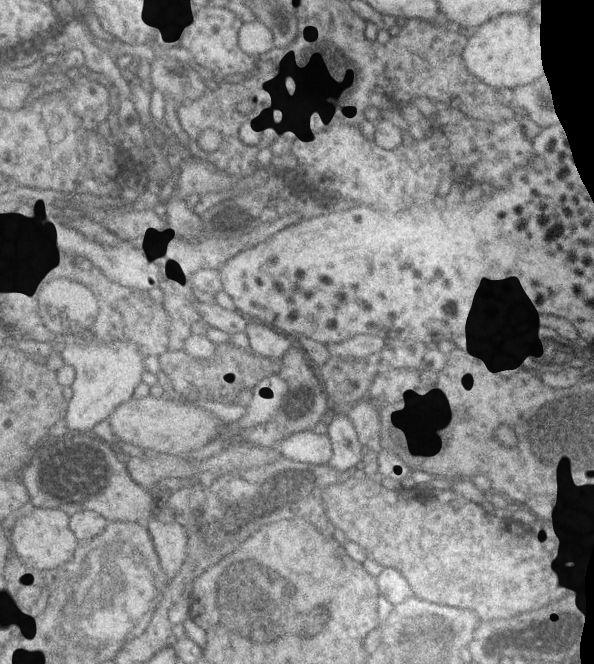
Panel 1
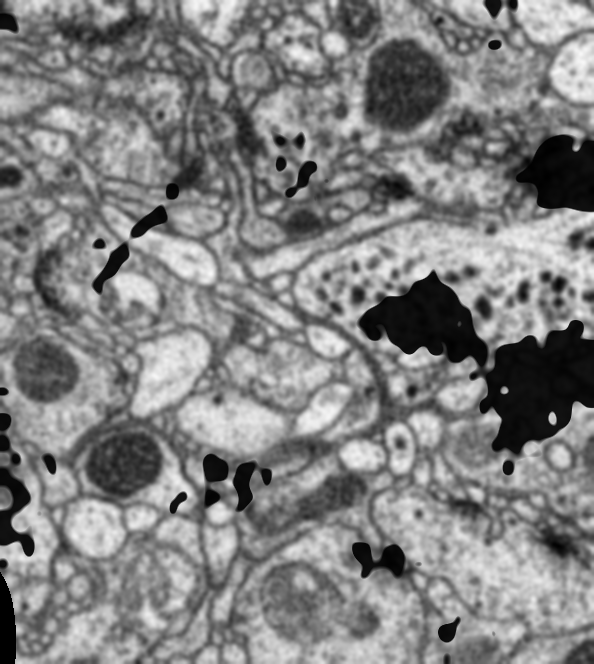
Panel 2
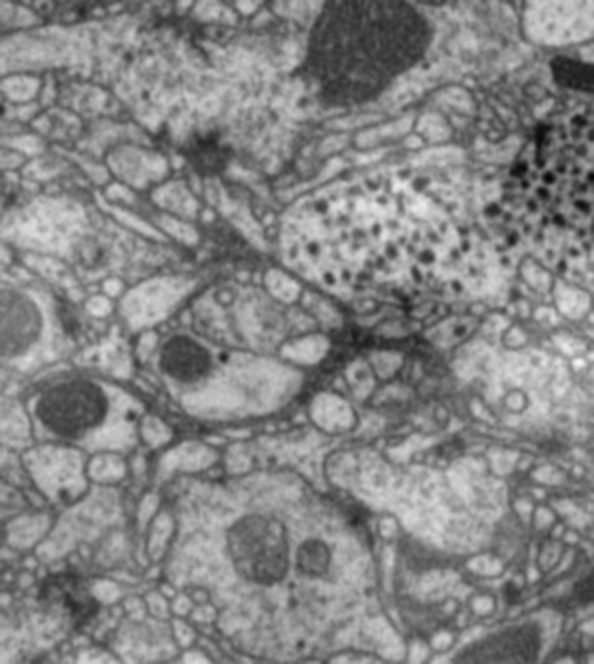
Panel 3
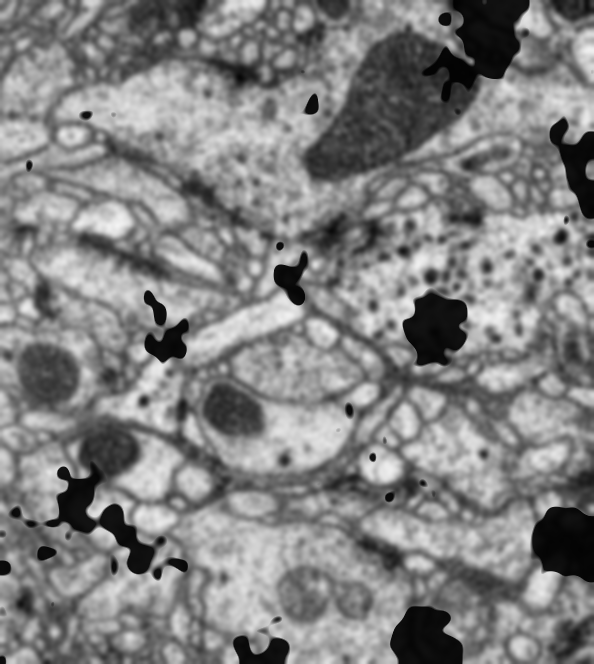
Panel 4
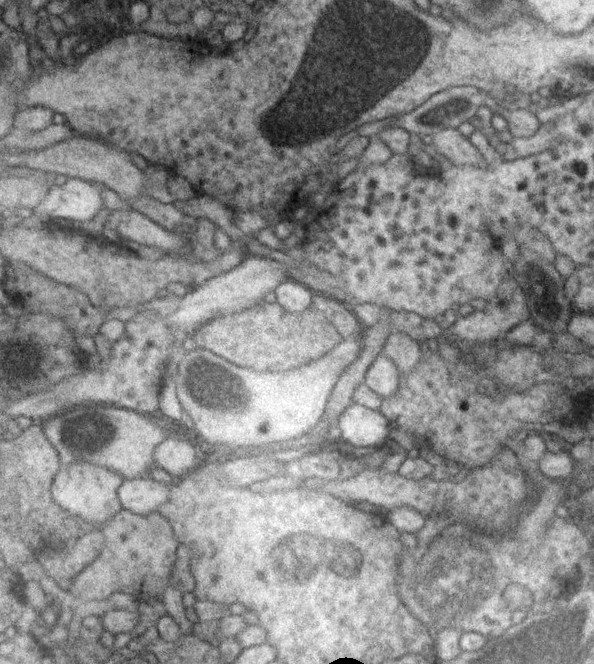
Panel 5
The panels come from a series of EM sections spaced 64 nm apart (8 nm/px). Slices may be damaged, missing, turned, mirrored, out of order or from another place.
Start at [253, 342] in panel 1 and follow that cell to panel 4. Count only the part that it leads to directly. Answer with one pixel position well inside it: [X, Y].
[326, 334]

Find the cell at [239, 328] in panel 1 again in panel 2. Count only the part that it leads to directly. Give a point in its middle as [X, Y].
[285, 318]

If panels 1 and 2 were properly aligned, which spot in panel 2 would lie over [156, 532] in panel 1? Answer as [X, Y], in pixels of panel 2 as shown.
[206, 529]

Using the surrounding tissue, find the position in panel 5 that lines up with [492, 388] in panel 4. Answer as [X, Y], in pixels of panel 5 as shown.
[467, 340]

